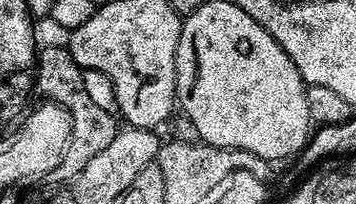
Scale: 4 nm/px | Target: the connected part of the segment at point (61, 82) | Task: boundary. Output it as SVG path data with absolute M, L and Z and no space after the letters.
M65 45L46 46L43 50L41 47L36 54L37 70L38 90L43 94L41 97L65 108L70 117L70 139L73 141L73 146L62 167L59 167L57 171L52 168L48 175L49 181L66 184L77 176L80 168L84 168L84 164L88 164L88 160L93 160L100 152L104 152L104 148L108 148L108 144L112 144L112 140L116 140L120 122L113 113L110 115L90 95L90 90L86 87L87 75L82 67L76 64L76 60L72 60L69 49Z

